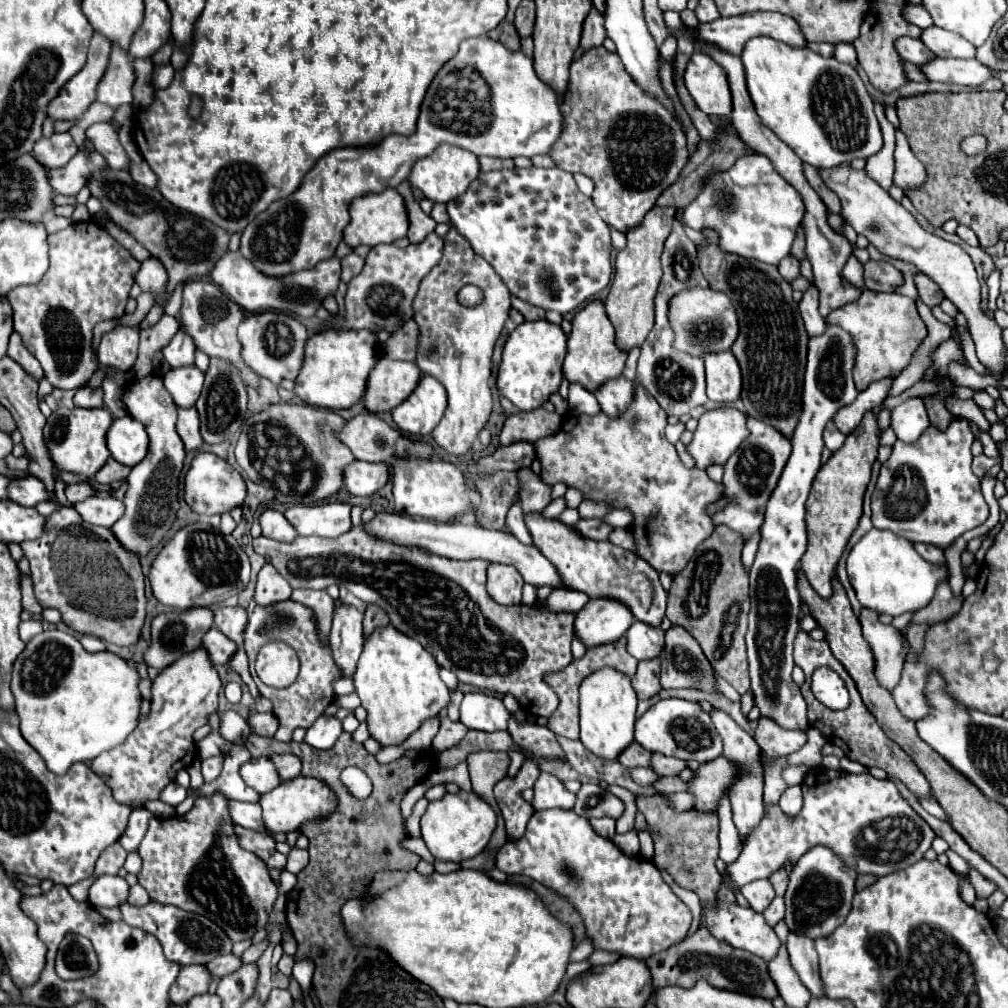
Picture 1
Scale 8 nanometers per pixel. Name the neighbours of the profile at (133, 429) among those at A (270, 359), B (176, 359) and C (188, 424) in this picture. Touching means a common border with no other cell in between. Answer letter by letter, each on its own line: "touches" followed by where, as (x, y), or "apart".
A: apart
B: apart
C: apart

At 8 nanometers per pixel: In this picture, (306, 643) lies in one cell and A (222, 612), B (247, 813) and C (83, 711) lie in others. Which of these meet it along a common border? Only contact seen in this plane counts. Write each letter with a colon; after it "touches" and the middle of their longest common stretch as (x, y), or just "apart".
A: touches (242, 634)
B: apart
C: apart

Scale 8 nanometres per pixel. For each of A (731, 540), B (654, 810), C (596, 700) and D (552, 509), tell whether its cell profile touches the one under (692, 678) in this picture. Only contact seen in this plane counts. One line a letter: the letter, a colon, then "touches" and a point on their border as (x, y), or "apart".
A: touches (698, 644)
B: apart
C: apart
D: apart

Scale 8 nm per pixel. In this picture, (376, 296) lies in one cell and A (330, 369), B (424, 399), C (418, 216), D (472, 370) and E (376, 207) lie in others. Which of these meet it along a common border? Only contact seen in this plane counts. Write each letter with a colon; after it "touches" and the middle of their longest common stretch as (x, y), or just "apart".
A: touches (352, 329)
B: apart
C: touches (423, 238)
D: touches (423, 278)
E: touches (382, 243)

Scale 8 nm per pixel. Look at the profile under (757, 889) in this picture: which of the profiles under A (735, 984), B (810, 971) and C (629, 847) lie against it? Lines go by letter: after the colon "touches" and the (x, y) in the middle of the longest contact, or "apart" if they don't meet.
A: apart
B: apart
C: apart

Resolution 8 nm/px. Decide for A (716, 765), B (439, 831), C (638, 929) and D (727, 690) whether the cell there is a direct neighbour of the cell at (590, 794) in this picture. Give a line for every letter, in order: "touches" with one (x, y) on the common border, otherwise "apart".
A: apart
B: apart
C: touches (579, 814)
D: apart

